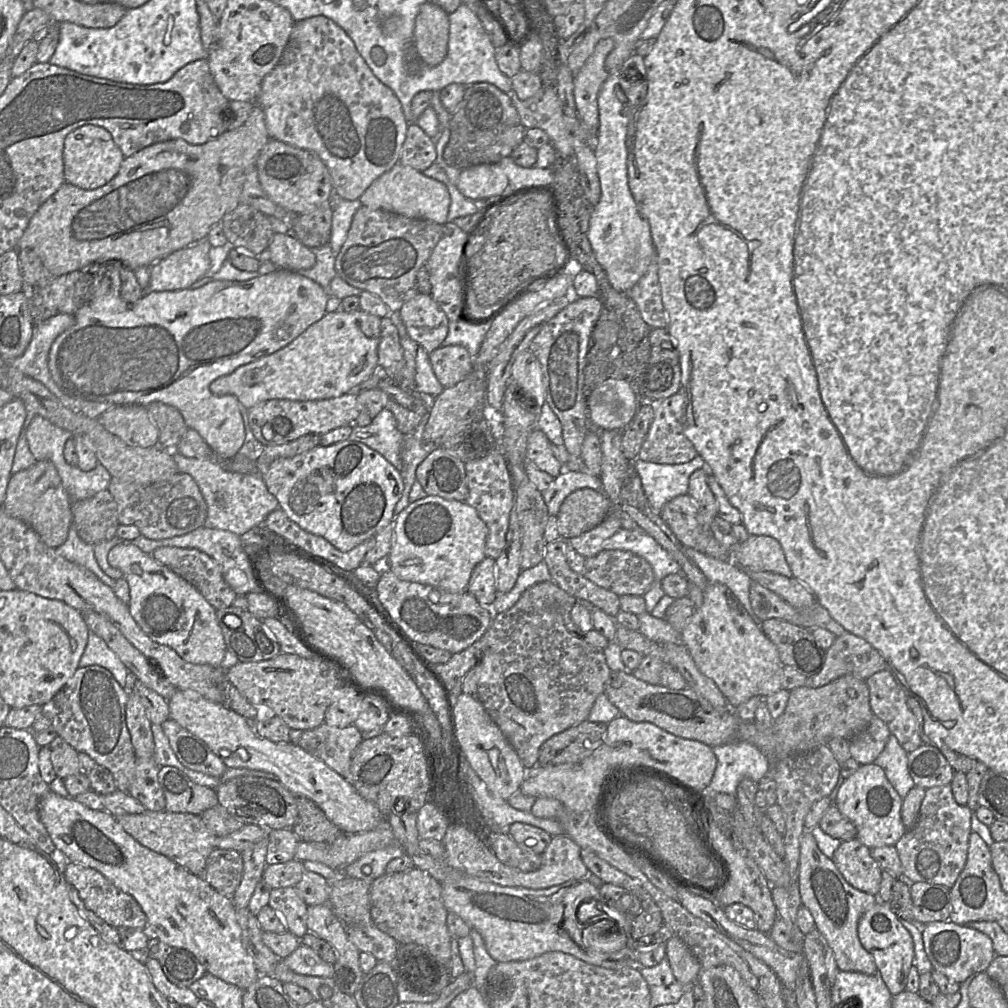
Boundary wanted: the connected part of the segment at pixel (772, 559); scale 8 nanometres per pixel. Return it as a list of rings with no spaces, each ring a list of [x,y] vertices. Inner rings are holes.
[[[750,535],[746,541],[739,542],[733,549],[730,549],[730,560],[741,568],[748,568],[753,571],[773,572],[793,577],[781,544],[771,536]]]

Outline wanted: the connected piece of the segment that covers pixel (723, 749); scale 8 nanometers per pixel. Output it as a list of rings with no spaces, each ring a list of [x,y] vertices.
[[[729,742],[711,748],[717,758],[717,766],[704,792],[735,795],[738,784],[744,778],[758,783],[769,775],[768,759],[749,742]]]

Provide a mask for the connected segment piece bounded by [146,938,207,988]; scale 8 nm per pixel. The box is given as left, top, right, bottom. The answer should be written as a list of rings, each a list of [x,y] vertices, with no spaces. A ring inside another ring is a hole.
[[[157,938],[149,939],[146,950],[149,957],[159,962],[167,979],[175,985],[188,988],[207,973],[191,952],[165,944]]]

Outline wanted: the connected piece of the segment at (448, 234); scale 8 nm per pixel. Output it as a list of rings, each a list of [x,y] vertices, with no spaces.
[[[452,222],[443,225],[443,235],[434,247],[425,266],[427,267],[431,292],[430,296],[445,312],[449,322],[466,315],[467,281],[465,247],[469,238],[466,233]]]

